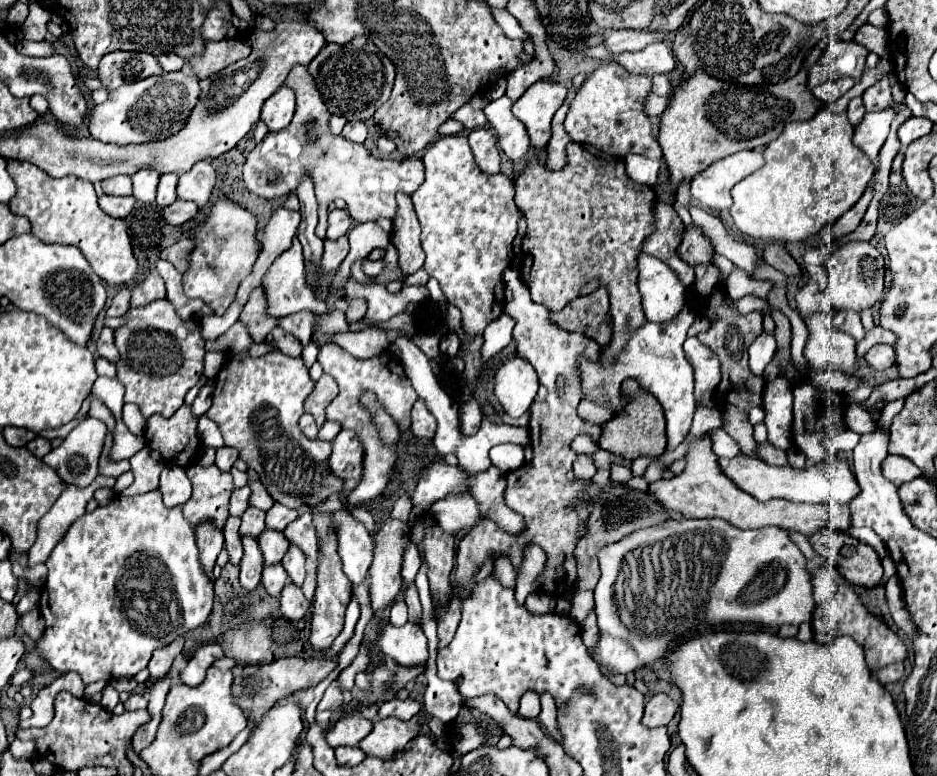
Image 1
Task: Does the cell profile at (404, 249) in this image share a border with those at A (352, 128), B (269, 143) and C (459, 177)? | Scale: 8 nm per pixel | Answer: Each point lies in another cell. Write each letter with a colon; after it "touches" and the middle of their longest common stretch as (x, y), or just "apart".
A: apart
B: touches (396, 200)
C: touches (419, 230)

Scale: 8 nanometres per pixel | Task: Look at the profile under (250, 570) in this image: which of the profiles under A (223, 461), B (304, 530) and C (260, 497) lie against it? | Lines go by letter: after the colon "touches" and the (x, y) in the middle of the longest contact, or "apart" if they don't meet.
A: apart
B: apart
C: apart

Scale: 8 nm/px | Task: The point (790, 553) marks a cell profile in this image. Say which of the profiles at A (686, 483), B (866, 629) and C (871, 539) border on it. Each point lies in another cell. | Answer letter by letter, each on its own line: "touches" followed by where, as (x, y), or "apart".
A: touches (732, 524)
B: touches (812, 613)
C: apart

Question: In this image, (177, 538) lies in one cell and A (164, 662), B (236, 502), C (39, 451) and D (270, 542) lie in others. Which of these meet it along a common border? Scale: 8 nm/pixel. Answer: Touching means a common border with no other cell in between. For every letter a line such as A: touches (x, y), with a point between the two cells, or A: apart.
A: touches (164, 646)
B: apart
C: apart
D: apart

